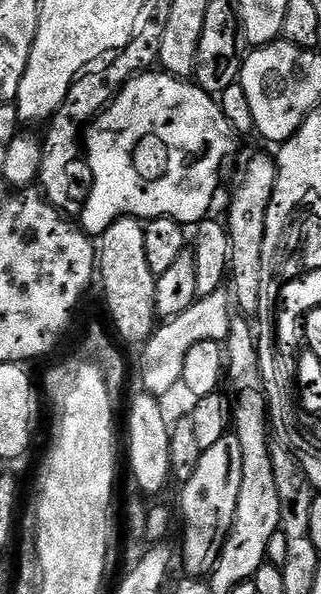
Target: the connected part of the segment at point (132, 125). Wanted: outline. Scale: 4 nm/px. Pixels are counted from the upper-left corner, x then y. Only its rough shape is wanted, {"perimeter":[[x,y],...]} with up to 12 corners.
{"perimeter":[[136,75],[88,127],[99,236],[205,221],[238,135],[196,81]]}

